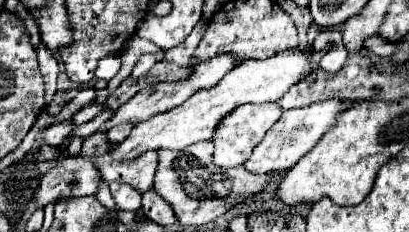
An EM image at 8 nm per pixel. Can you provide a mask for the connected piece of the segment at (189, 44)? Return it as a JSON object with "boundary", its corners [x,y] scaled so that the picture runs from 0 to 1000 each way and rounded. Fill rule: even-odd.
{"boundary":[[[489,86],[484,112],[469,129],[469,147],[450,181],[440,181],[435,198],[425,198],[406,224],[406,259],[425,267],[435,284],[450,284],[450,293],[469,293],[474,284],[474,216],[484,198],[484,181],[494,172],[504,121],[509,121],[509,95]]]}

